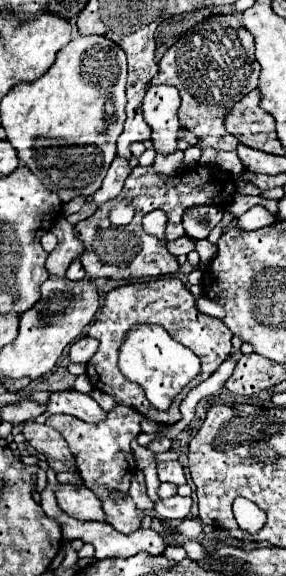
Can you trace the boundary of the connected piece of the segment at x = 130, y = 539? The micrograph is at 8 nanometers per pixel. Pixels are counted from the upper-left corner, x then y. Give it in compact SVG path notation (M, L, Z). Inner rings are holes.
M47 468L47 486L41 490L41 506L45 510L45 514L51 518L51 520L57 520L61 524L61 530L63 530L63 538L67 540L83 540L85 544L93 544L95 548L95 558L97 560L105 560L105 558L129 558L129 556L135 556L139 552L147 552L151 556L161 556L167 548L165 540L151 528L139 528L135 532L129 532L129 534L121 534L121 532L115 532L113 526L105 524L105 522L85 522L85 520L77 520L77 518L71 518L69 514L65 514L57 500L55 500L55 470Z

